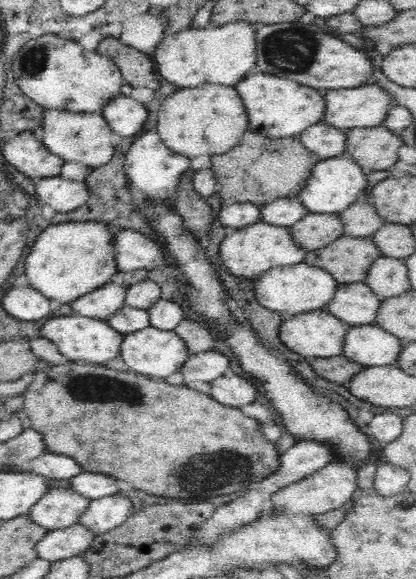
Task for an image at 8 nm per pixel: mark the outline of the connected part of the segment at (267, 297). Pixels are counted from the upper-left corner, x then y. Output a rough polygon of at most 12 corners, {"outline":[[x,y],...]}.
{"outline":[[304,262],[269,268],[257,303],[283,319],[326,309],[338,288]]}

